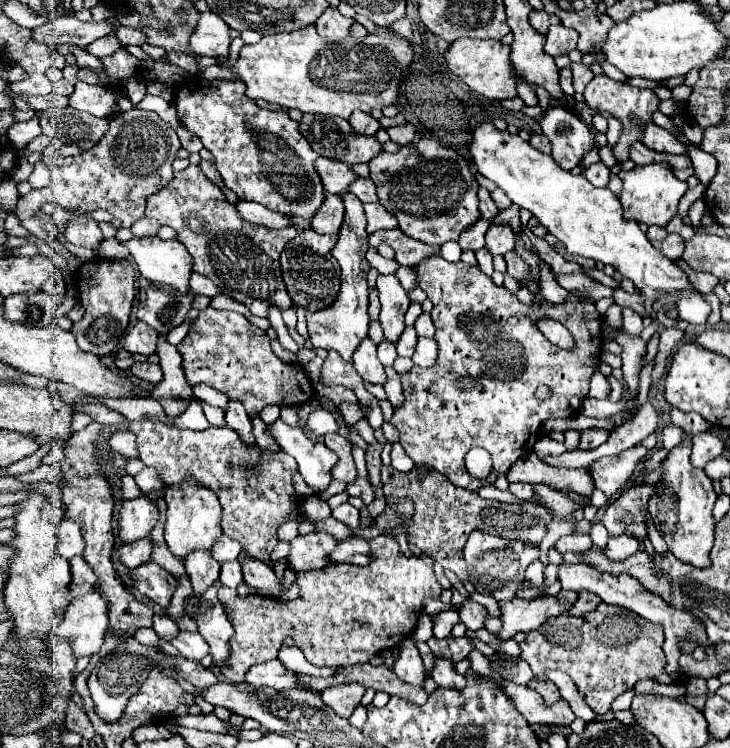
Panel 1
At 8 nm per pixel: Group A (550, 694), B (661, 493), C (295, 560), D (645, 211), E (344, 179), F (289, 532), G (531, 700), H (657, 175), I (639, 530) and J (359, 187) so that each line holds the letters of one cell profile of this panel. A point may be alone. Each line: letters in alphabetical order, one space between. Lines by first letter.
A
B
C
D H
E
F
G
I
J

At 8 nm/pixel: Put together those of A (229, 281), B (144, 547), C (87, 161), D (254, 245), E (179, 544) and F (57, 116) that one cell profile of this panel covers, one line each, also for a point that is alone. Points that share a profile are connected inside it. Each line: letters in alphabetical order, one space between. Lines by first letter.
A D
B
C
E
F

